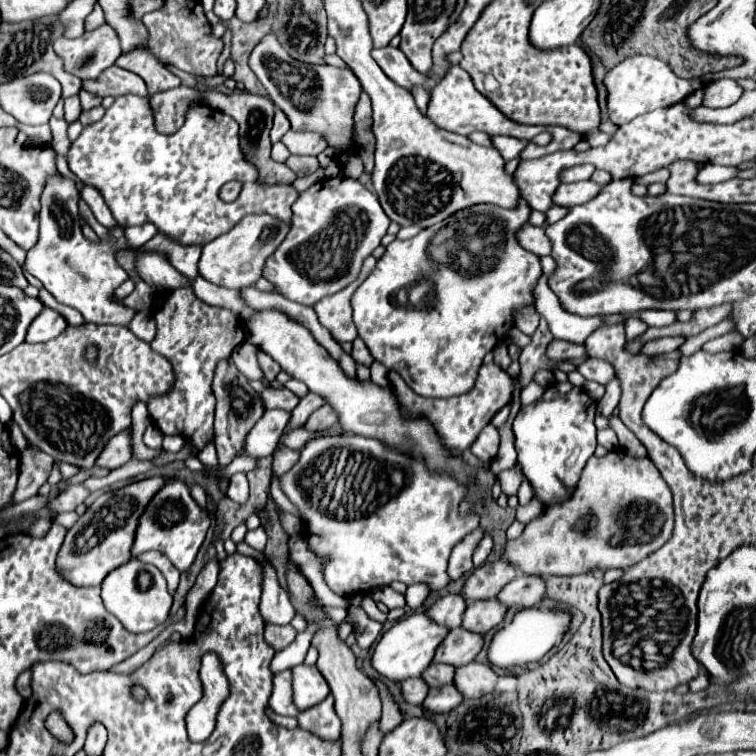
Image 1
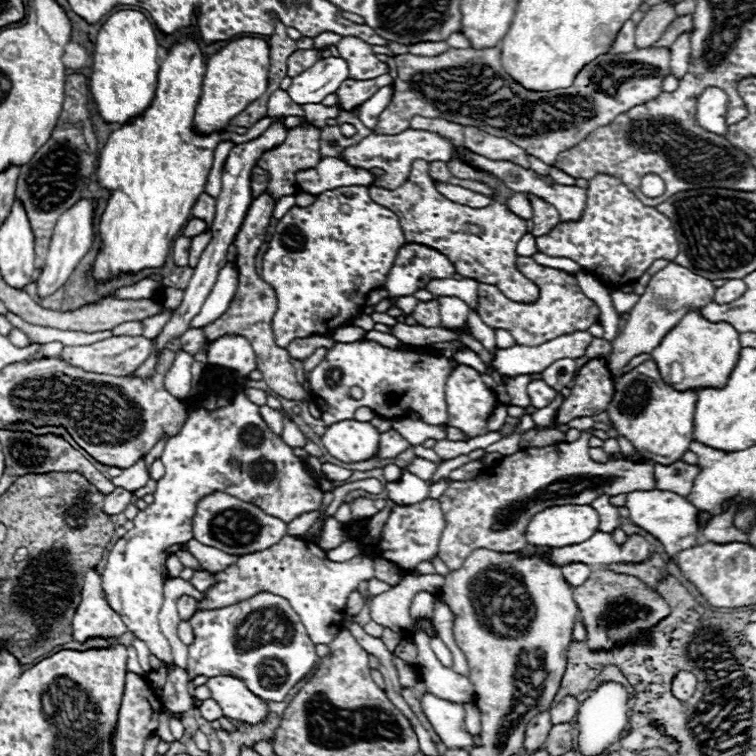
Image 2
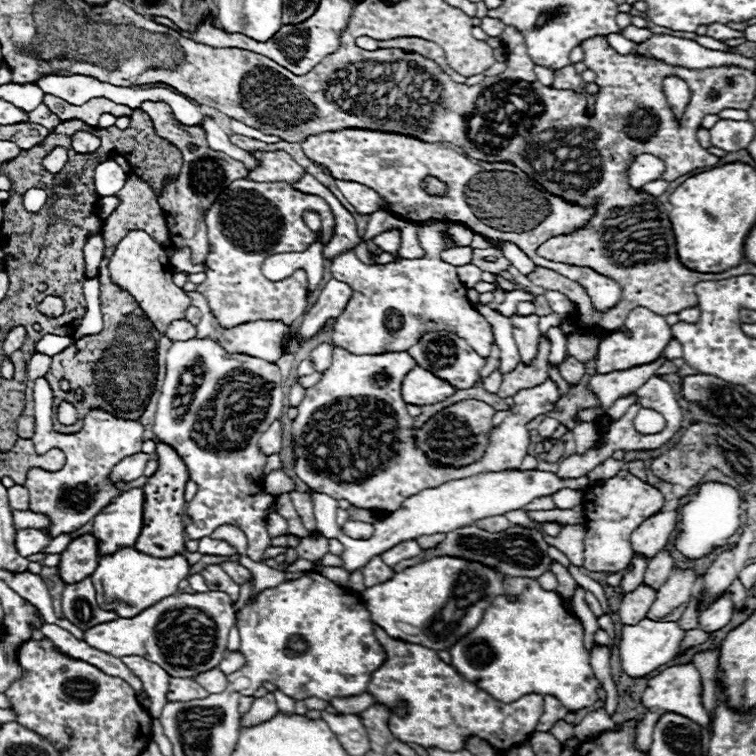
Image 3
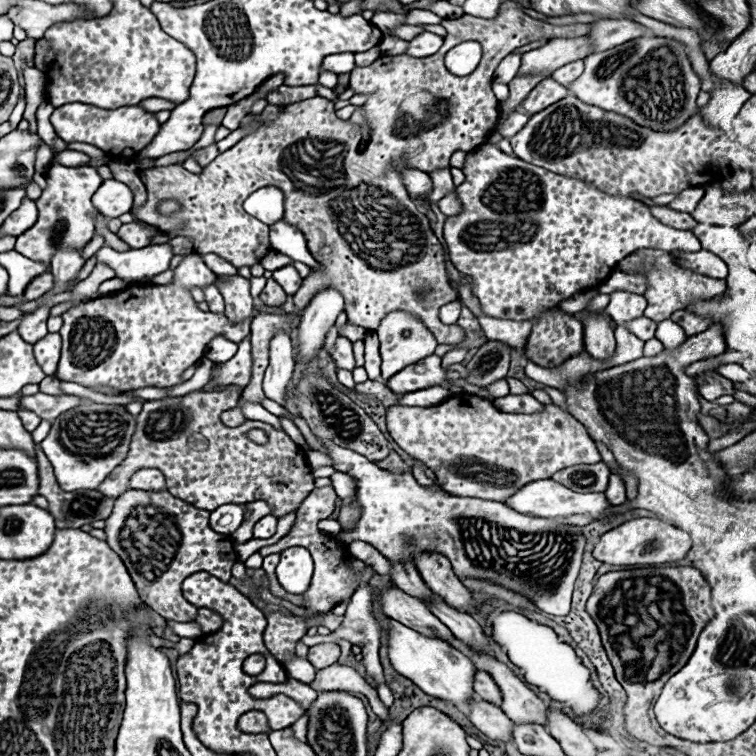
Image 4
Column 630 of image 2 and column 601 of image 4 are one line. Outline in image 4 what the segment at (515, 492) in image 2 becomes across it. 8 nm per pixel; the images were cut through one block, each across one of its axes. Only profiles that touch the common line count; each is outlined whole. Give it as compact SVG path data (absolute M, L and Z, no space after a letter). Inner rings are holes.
M604 462L598 464L578 464L564 468L552 476L552 480L568 486L570 490L596 490L604 492L608 488L610 470Z

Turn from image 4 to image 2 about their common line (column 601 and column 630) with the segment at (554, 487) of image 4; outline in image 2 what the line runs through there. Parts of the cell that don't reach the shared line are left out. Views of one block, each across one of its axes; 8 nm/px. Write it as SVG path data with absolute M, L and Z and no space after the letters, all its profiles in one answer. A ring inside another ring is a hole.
M636 490L626 496L624 506L630 510L630 520L636 526L644 528L654 538L658 538L664 544L668 554L678 554L680 550L686 550L696 544L698 508L694 504L690 504L686 498L682 498L674 492L664 492L664 490L644 490L644 492Z

